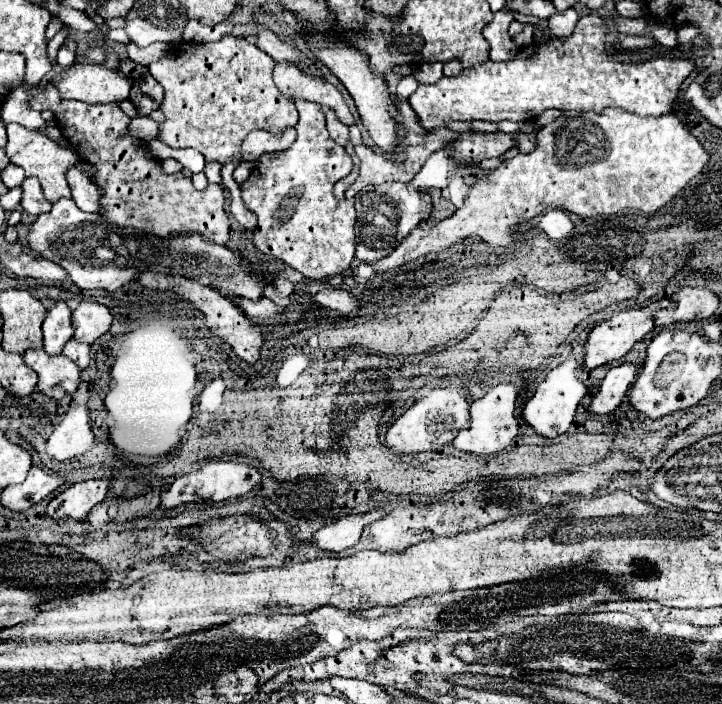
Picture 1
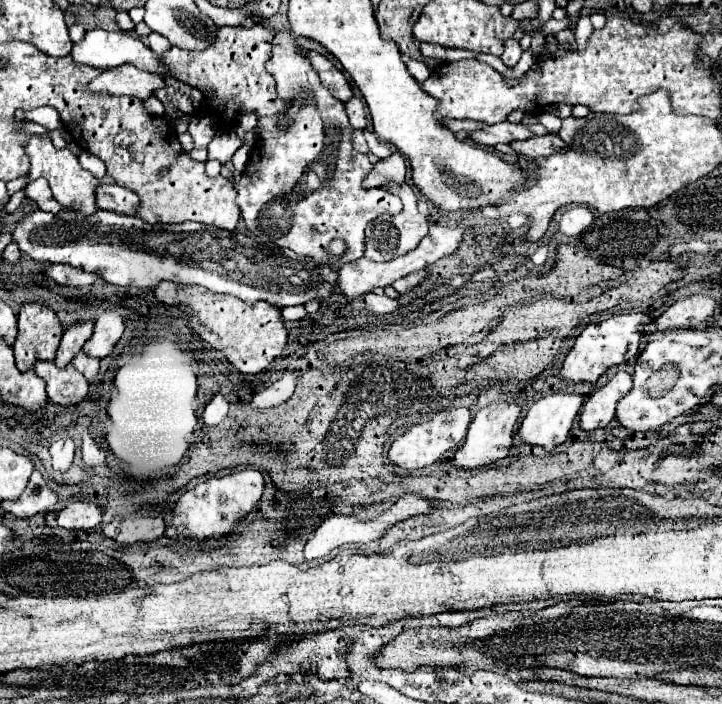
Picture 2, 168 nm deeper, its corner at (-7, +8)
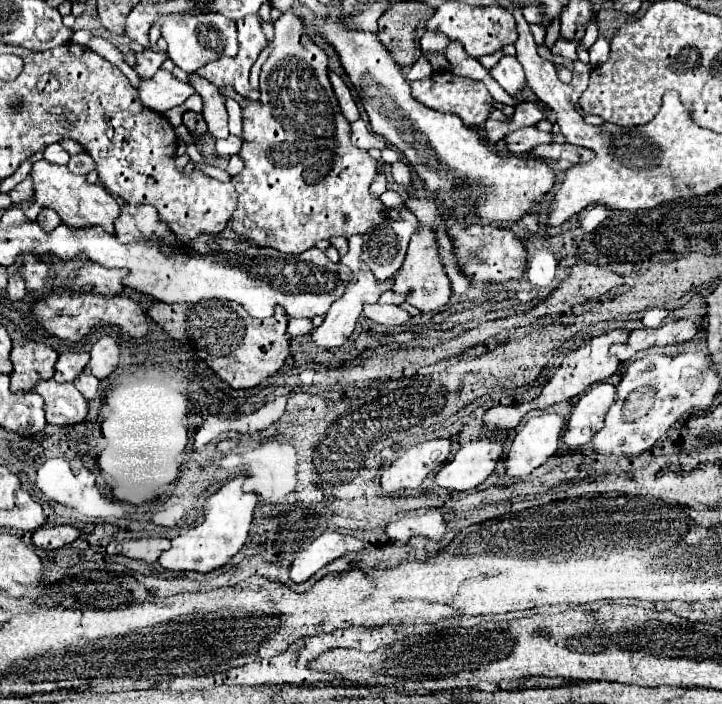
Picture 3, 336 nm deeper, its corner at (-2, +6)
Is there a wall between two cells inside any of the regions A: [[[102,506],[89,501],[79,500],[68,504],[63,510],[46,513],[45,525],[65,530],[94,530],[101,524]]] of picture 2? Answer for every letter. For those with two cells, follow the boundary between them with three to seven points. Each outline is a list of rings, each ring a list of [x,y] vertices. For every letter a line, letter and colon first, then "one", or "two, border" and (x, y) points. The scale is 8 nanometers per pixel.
A: one

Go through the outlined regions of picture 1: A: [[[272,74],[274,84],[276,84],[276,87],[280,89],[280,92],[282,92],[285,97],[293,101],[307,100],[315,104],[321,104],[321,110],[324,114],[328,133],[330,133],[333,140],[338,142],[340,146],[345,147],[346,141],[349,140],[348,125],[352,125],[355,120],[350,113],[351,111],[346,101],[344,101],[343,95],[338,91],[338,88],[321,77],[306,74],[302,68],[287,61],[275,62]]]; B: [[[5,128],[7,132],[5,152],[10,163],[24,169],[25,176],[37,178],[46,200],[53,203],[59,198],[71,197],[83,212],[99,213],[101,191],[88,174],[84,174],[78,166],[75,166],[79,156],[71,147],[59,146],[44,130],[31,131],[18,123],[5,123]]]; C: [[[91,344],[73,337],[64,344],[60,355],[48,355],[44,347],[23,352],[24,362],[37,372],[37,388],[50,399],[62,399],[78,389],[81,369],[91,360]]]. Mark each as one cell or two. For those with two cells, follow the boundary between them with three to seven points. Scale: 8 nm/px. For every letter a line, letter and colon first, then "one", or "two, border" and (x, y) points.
A: two, border (321, 104), (326, 103), (335, 115), (347, 125)
B: two, border (74, 165), (72, 164), (64, 172), (71, 196)
C: two, border (62, 353), (72, 361), (81, 368)

